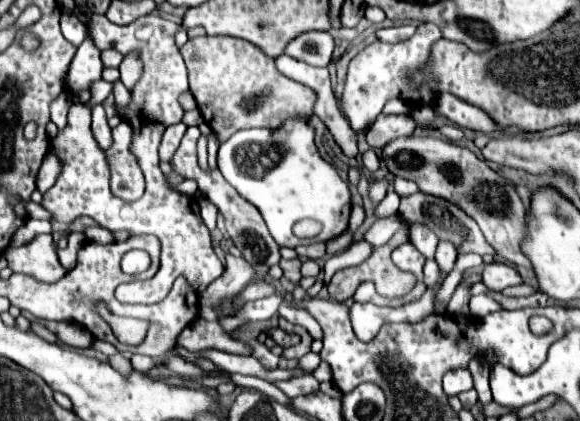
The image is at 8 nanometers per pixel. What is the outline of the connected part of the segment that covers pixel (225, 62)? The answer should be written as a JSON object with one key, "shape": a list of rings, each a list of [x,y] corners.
{"shape":[[[197,36],[185,42],[181,54],[189,70],[189,86],[197,106],[219,142],[225,142],[243,128],[277,130],[293,116],[307,120],[313,116],[315,90],[295,80],[285,80],[275,68],[275,58],[247,40],[235,36]]]}

